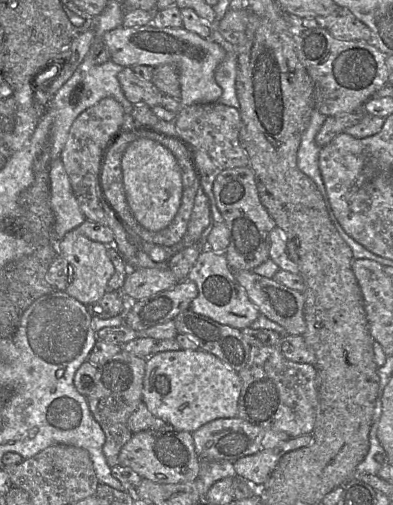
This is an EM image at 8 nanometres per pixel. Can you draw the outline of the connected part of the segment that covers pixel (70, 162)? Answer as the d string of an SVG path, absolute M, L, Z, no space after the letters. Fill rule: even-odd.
M114 98L101 99L95 105L84 110L73 122L60 159L69 177L73 193L86 219L109 227L114 234L114 246L128 264L139 248L127 231L127 226L119 219L115 211L106 202L101 185L100 170L105 151L122 131L125 111Z

